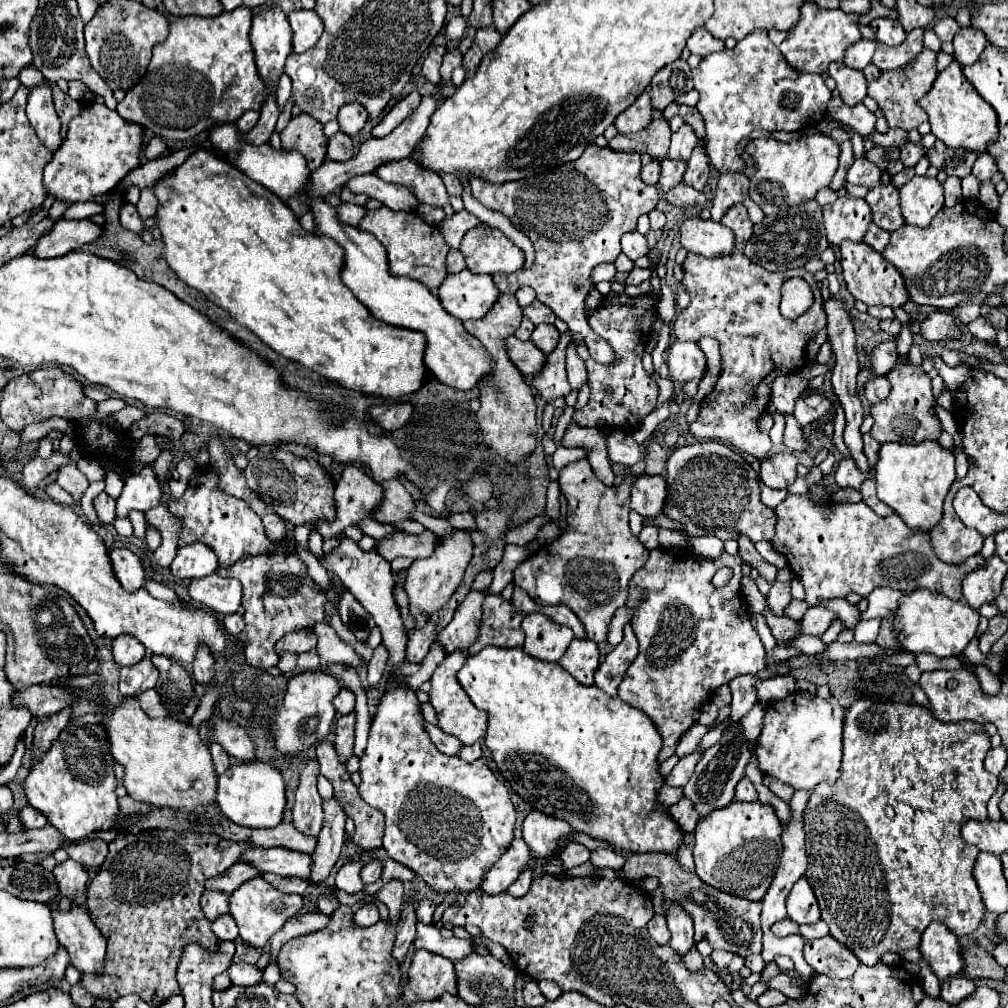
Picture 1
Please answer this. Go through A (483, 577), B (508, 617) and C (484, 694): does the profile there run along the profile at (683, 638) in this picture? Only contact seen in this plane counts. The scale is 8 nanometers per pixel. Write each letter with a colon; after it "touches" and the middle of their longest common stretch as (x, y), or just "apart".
A: apart
B: apart
C: touches (649, 720)

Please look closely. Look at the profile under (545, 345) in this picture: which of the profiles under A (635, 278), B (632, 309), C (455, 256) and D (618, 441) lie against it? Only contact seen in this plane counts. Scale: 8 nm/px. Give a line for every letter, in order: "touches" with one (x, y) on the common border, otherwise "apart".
A: apart
B: apart
C: apart
D: apart

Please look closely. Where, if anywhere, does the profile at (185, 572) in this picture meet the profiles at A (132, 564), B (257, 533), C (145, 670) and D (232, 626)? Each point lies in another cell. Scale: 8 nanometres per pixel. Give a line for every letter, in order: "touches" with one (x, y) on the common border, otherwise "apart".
A: apart
B: touches (206, 545)
C: apart
D: apart

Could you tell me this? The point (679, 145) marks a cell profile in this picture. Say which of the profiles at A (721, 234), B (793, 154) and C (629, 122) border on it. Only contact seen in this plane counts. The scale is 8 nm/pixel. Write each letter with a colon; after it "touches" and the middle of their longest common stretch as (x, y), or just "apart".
A: apart
B: apart
C: apart

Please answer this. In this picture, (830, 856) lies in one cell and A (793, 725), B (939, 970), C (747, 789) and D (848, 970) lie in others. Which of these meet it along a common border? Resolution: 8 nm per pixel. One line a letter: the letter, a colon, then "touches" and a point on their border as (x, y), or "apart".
A: touches (841, 757)
B: touches (938, 921)
C: apart
D: touches (846, 947)

